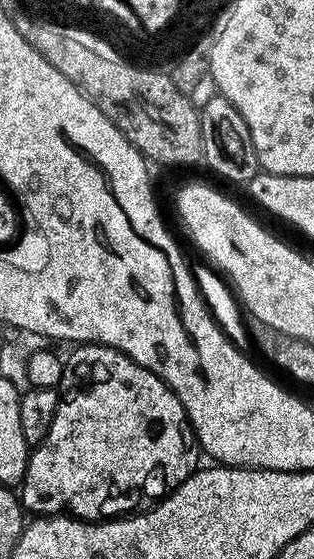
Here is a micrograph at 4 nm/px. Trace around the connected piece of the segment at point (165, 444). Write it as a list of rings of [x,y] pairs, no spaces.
[[[83,343],[75,346],[73,350],[70,360],[68,358],[65,360],[62,369],[60,398],[56,409],[56,418],[52,420],[52,429],[48,429],[48,437],[44,437],[44,441],[31,450],[30,460],[26,466],[26,476],[22,478],[20,484],[20,498],[23,508],[34,517],[49,517],[69,513],[73,518],[83,521],[110,521],[123,513],[137,512],[143,506],[141,503],[145,499],[154,499],[150,501],[165,499],[189,475],[194,474],[199,466],[198,455],[200,456],[200,451],[196,446],[194,433],[189,419],[186,418],[186,410],[180,397],[176,397],[173,389],[159,375],[152,373],[146,367],[141,367],[139,363],[129,359],[123,351],[117,351],[114,347],[103,347],[100,343]]]

